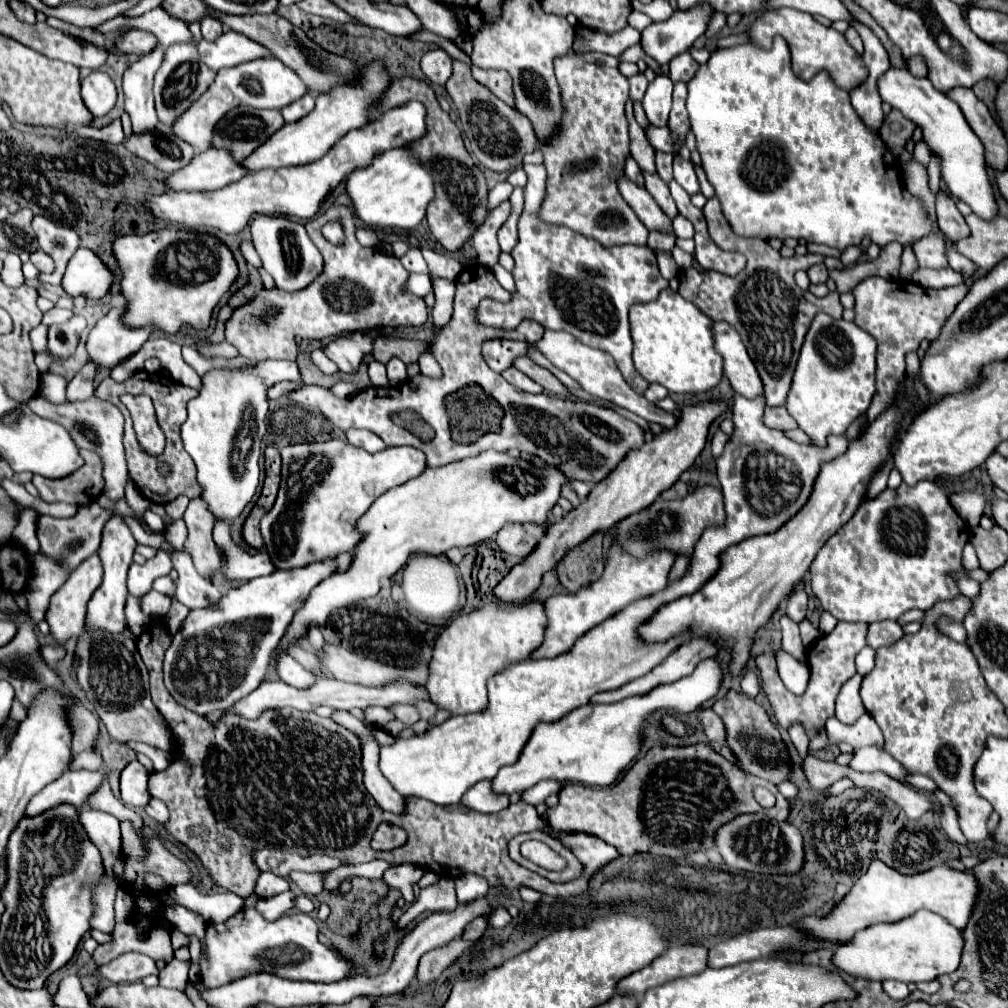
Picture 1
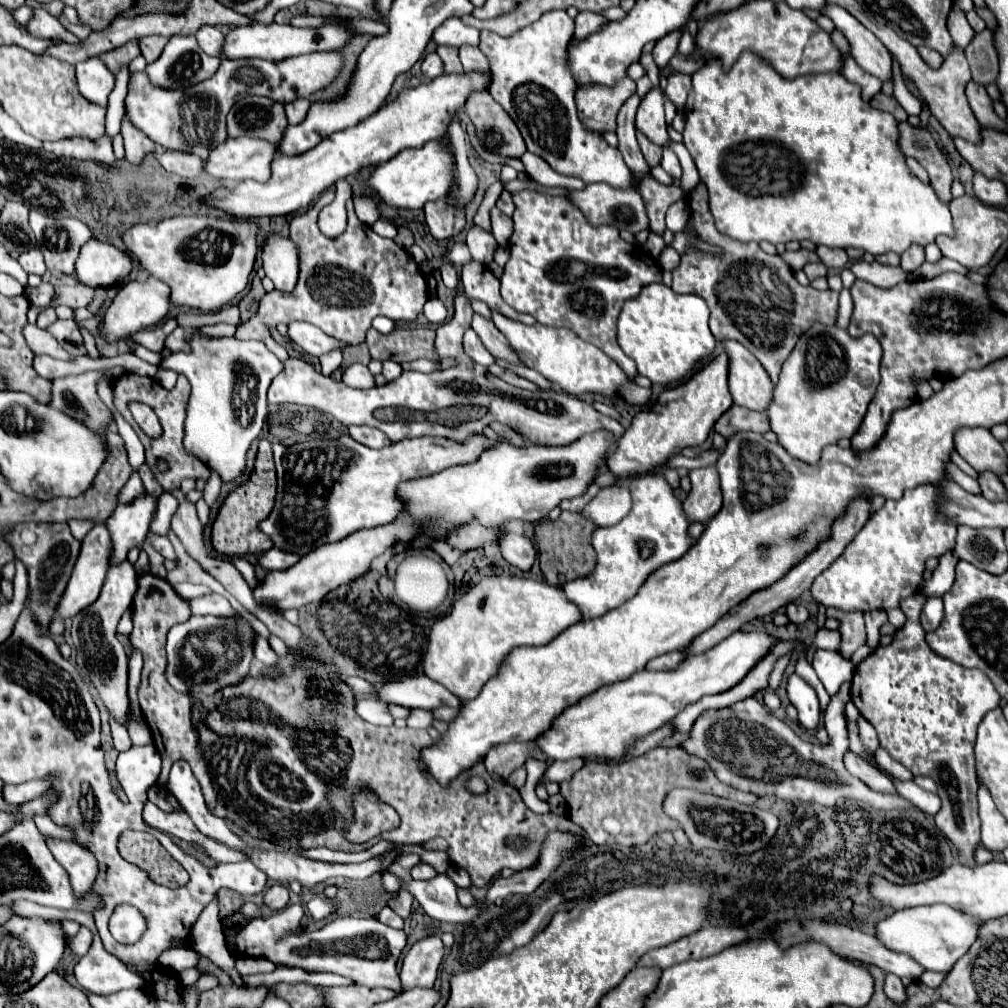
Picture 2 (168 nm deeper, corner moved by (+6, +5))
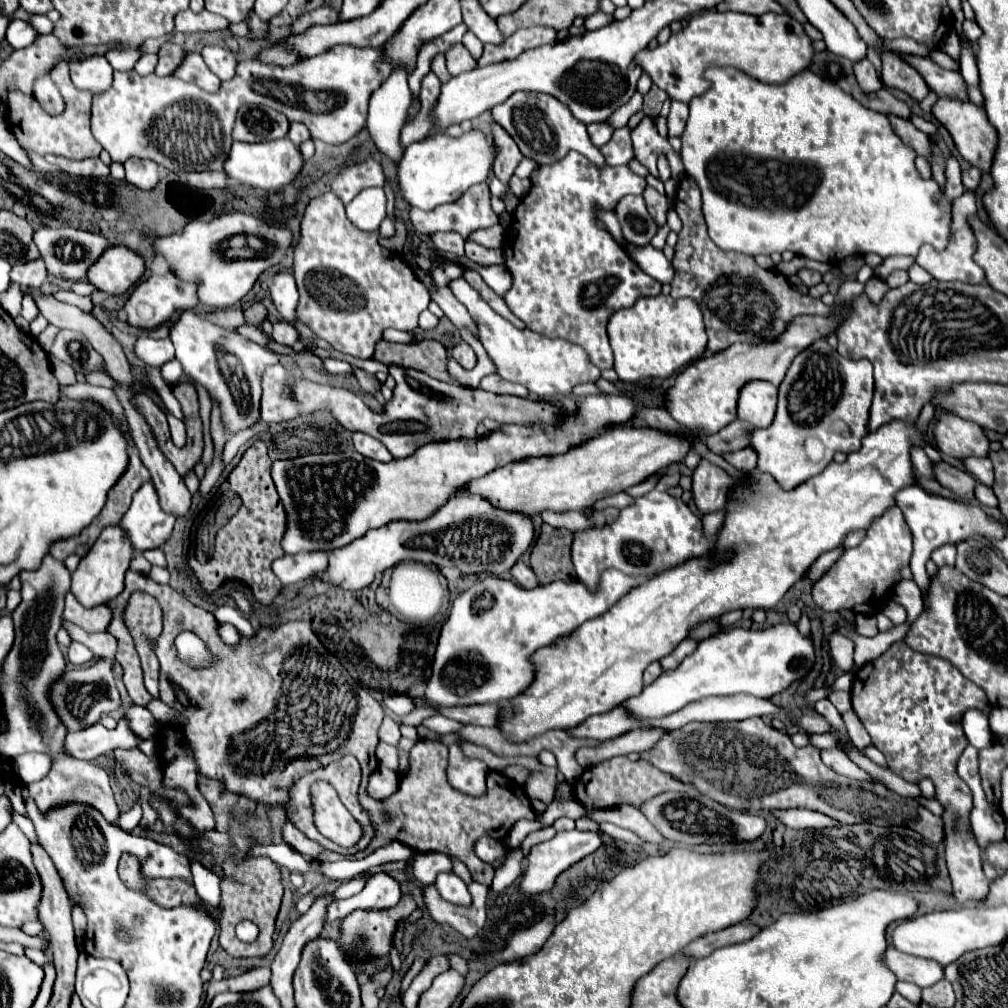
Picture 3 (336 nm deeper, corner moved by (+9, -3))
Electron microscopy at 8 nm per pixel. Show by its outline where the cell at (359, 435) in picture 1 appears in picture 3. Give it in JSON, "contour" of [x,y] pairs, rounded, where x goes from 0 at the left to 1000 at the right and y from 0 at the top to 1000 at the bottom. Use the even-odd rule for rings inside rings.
{"contour":[[[351,430],[349,434],[351,434],[351,443],[353,443],[353,447],[357,451],[367,453],[371,457],[379,457],[379,459],[385,459],[385,457],[391,455],[387,451],[387,447],[375,436],[371,436],[371,434],[363,432],[363,430]]]}

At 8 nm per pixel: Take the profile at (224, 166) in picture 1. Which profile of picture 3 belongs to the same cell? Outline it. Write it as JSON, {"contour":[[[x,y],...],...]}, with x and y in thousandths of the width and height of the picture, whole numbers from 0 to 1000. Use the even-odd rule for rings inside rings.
{"contour":[[[286,136],[268,142],[232,142],[222,168],[230,178],[242,184],[250,184],[264,189],[276,189],[292,182],[292,178],[302,168],[302,158],[298,148],[292,142],[288,142]]]}

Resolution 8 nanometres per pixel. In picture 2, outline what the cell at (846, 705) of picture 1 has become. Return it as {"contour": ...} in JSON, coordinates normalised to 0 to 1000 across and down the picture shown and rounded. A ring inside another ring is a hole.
{"contour":[[[844,676],[836,678],[834,684],[824,691],[818,709],[818,723],[822,725],[822,739],[797,737],[783,719],[773,715],[759,699],[751,693],[741,691],[725,701],[699,705],[686,723],[686,733],[676,741],[686,749],[703,755],[703,761],[711,771],[735,785],[747,785],[753,791],[769,789],[781,795],[809,795],[814,799],[828,799],[832,793],[856,793],[864,795],[870,803],[902,803],[902,795],[894,789],[868,787],[852,773],[844,771],[836,761],[836,749],[842,737],[838,699],[844,695]],[[749,717],[749,719],[727,719]]]}

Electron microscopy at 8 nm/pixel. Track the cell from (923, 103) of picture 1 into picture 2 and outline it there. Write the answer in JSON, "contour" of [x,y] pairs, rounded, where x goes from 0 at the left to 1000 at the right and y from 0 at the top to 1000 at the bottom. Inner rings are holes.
{"contour":[[[822,5],[818,9],[818,15],[824,17],[828,27],[836,31],[836,35],[842,39],[844,57],[848,57],[848,61],[858,70],[874,80],[886,80],[884,53],[878,51],[878,45],[874,45],[874,41],[864,31],[860,31],[846,15],[830,5]]]}

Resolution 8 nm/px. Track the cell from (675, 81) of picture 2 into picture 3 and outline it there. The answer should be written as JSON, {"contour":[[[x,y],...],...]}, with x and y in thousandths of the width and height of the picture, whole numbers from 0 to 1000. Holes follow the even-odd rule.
{"contour":[[[667,100],[667,108],[663,114],[663,136],[675,136],[683,118],[683,104]]]}

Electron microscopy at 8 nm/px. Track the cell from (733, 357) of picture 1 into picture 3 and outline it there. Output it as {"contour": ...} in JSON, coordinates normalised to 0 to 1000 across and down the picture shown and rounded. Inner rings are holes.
{"contour":[[[744,378],[734,388],[732,414],[748,424],[762,424],[770,410],[772,384],[762,378]]]}

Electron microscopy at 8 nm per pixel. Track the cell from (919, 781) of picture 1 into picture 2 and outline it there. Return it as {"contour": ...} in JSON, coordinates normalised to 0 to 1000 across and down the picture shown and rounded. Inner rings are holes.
{"contour":[[[872,741],[868,747],[868,753],[870,757],[882,768],[886,773],[892,773],[892,775],[904,775],[906,769],[902,767],[902,764],[894,759],[892,756],[885,754],[885,752],[878,747],[879,745]]]}

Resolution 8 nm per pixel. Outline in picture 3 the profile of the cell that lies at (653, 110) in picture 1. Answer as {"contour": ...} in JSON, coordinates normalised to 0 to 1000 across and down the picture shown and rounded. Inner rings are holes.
{"contour":[[[639,116],[635,120],[635,124],[627,130],[627,146],[629,146],[629,158],[633,158],[643,170],[645,174],[653,176],[653,168],[651,168],[651,158],[659,152],[665,160],[667,166],[667,178],[673,180],[679,174],[679,166],[675,160],[675,154],[669,152],[669,148],[665,146],[663,138],[655,136],[651,130],[651,124],[645,116]]]}

